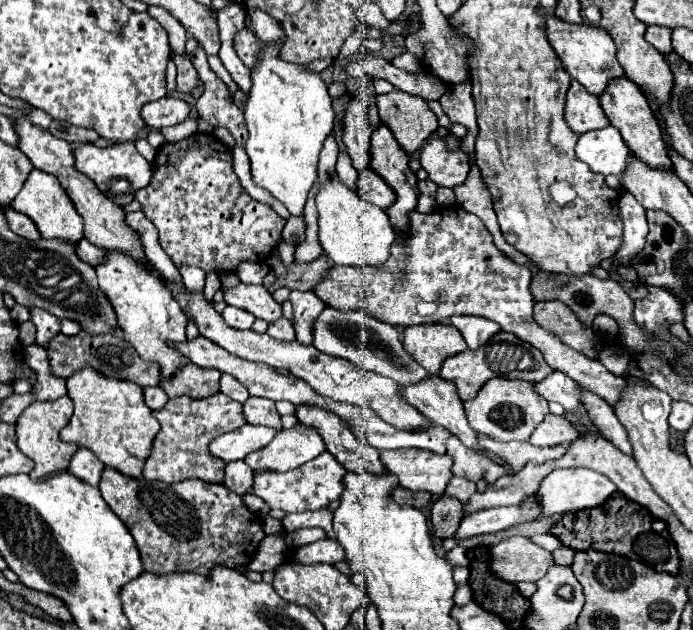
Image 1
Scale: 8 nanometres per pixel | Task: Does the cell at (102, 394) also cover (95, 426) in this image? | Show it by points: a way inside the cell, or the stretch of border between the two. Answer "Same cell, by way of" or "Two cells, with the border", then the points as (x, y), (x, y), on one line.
Same cell, by way of (92, 410)

